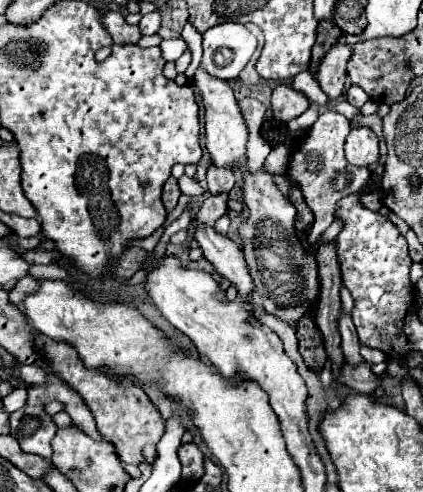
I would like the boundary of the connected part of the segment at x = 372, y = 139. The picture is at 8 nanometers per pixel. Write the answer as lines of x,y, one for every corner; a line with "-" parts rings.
364,126
350,130
344,144
346,160
354,166
370,166
378,160
378,136

